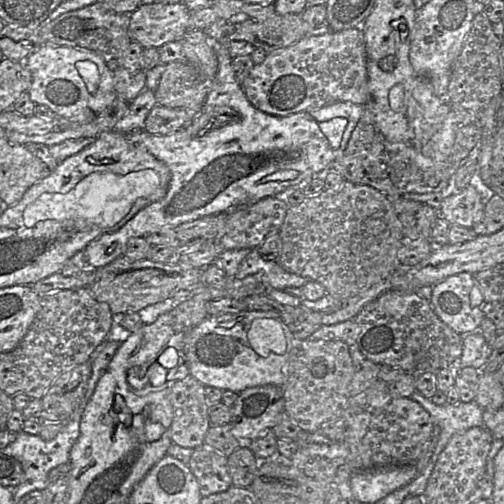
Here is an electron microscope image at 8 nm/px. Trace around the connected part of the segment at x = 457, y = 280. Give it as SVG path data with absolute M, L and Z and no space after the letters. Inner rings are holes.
M469 272L449 276L433 285L430 303L437 316L461 335L480 329L485 317L481 290Z

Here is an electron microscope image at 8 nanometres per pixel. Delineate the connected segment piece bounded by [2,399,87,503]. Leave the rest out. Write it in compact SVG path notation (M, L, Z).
M81 401L78 408L75 409L71 418L66 422L62 430L54 437L54 439L46 441L38 434L32 435L24 431L17 433L16 439L7 445L2 451L3 453L17 459L23 468L25 478L17 486L13 487L13 498L15 503L24 495L34 490L44 490L48 486L48 474L55 467L68 462L70 450L76 442L80 433L80 421L87 402Z

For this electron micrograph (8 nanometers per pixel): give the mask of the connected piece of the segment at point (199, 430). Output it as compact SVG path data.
M191 375L174 382L171 403L172 442L186 448L196 448L204 444L206 433L211 427L210 404L205 396L205 385Z

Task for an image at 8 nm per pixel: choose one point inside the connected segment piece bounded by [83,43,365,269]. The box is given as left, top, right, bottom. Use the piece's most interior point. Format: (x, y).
(260, 155)

